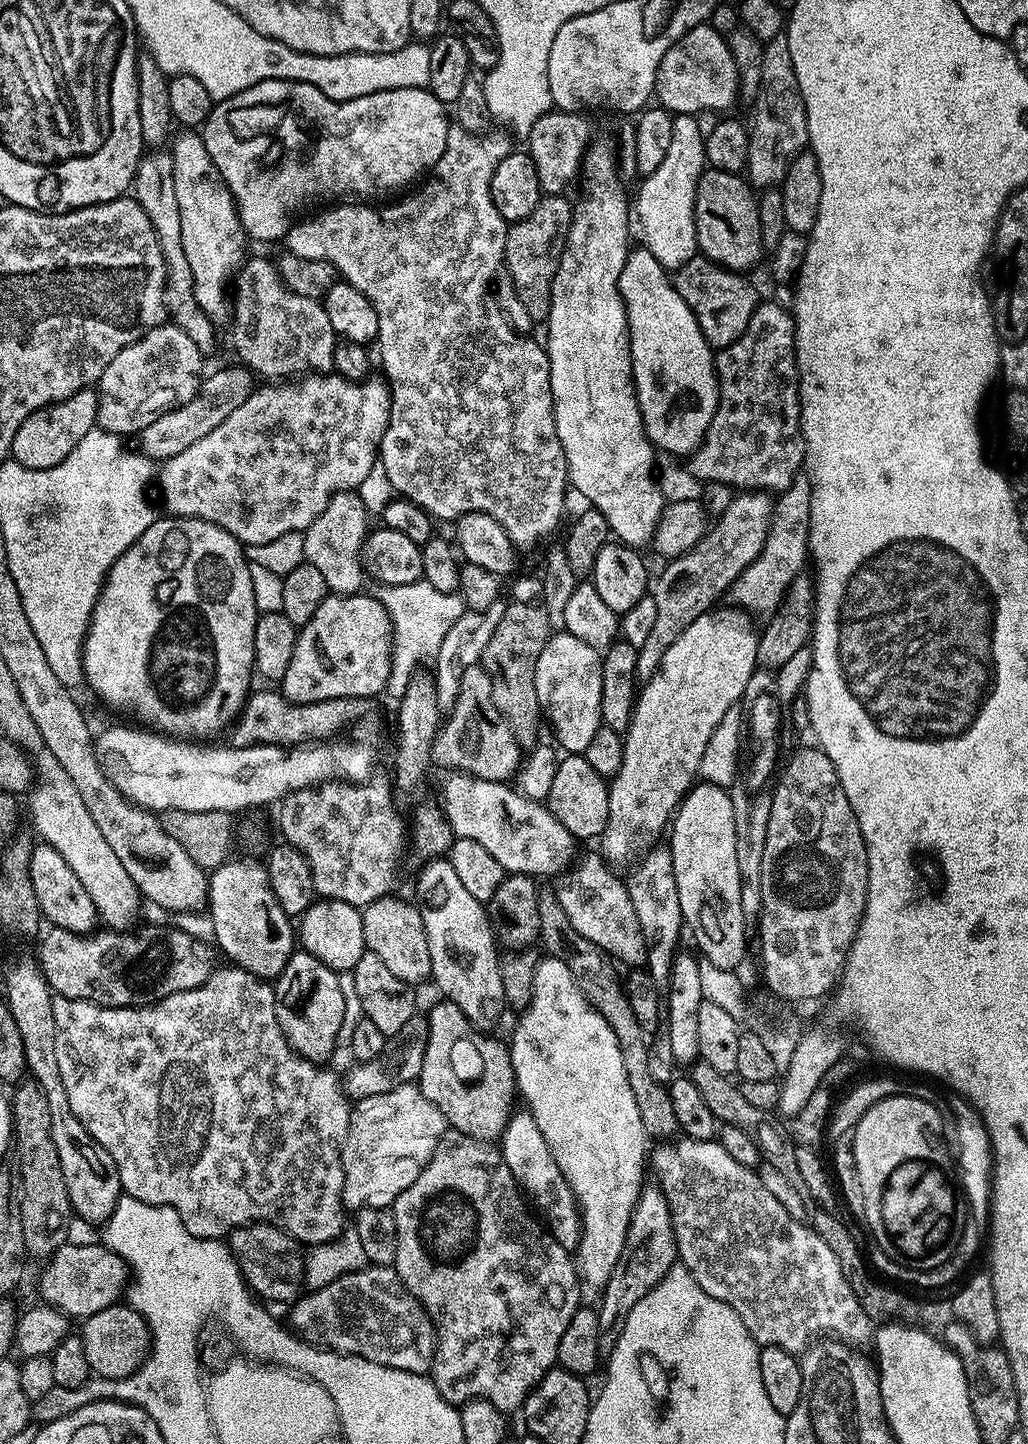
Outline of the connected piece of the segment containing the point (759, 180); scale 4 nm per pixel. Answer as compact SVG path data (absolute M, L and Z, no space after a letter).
M787 35L775 36L764 44L762 58L762 82L754 101L750 139L748 141L748 166L746 179L753 189L767 190L784 182L788 167L794 158L805 151L808 144L808 119L806 106L794 74L794 62L790 59Z

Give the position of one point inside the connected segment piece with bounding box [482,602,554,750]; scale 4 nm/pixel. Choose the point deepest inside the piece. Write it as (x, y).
(510, 657)

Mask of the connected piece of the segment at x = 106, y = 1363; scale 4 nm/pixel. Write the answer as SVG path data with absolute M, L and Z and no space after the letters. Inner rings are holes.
M117 1302L106 1310L98 1310L98 1314L87 1317L83 1324L86 1362L89 1369L101 1380L126 1378L136 1372L148 1356L150 1347L148 1323L127 1303Z

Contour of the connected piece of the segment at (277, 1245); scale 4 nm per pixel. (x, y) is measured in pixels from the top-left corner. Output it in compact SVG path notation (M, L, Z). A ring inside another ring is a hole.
M253 1222L243 1228L234 1228L230 1233L230 1247L240 1267L240 1275L257 1297L268 1300L292 1302L301 1295L305 1287L305 1249L296 1240L273 1224Z

